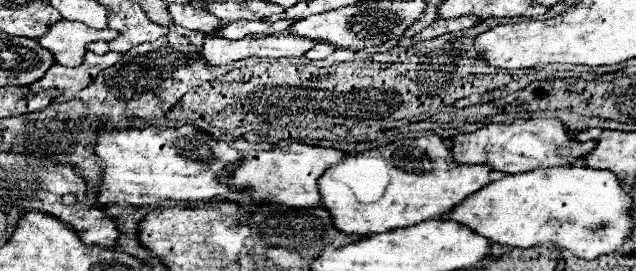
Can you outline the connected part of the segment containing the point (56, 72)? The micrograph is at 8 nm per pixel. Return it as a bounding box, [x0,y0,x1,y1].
[30,52,122,102]

